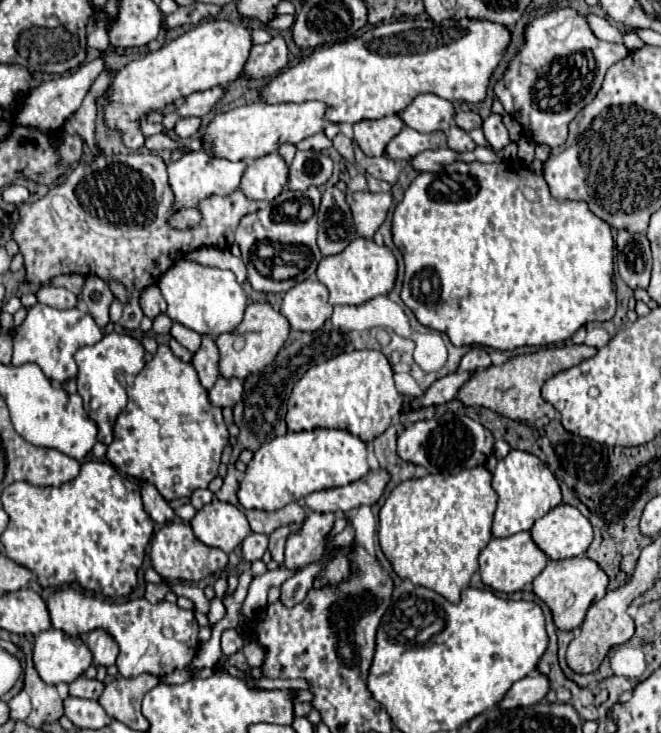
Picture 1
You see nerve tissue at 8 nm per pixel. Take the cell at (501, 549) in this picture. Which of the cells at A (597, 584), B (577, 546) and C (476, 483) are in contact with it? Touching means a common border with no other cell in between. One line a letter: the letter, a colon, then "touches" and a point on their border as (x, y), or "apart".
A: touches (538, 573)
B: touches (537, 545)
C: touches (480, 551)

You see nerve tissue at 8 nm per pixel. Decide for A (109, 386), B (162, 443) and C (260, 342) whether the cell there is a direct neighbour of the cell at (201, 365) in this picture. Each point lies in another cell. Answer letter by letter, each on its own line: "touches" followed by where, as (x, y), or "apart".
A: apart
B: touches (197, 376)
C: touches (219, 356)

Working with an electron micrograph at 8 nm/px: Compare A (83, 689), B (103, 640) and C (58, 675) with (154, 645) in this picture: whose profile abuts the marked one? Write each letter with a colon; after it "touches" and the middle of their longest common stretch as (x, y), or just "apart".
A: apart
B: touches (110, 636)
C: touches (67, 632)

